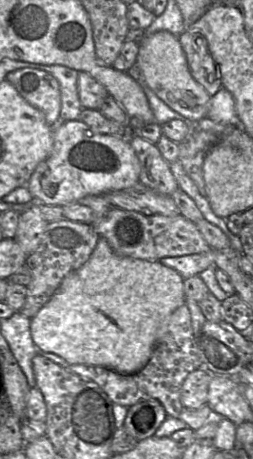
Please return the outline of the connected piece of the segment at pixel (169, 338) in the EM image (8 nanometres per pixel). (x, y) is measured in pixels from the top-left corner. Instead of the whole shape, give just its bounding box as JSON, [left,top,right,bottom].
[40,304,202,418]

